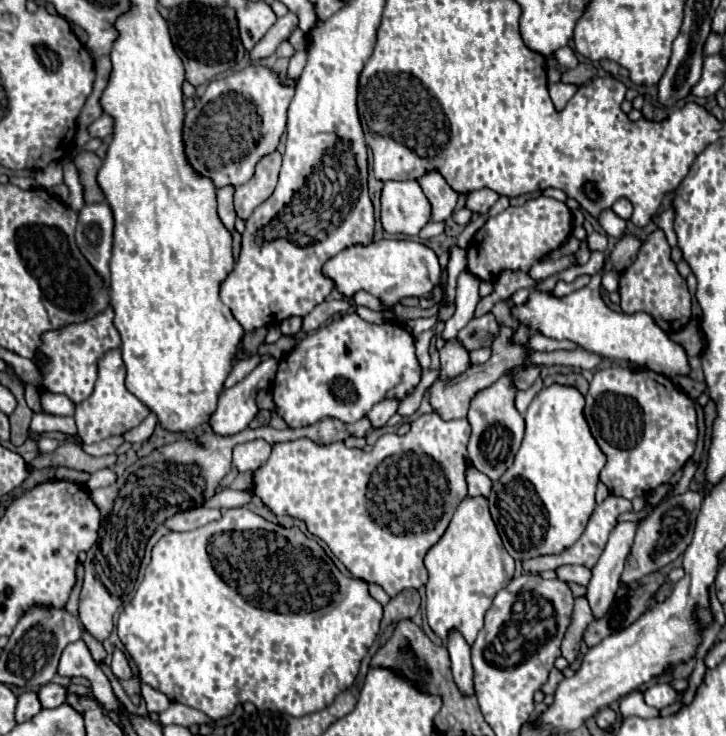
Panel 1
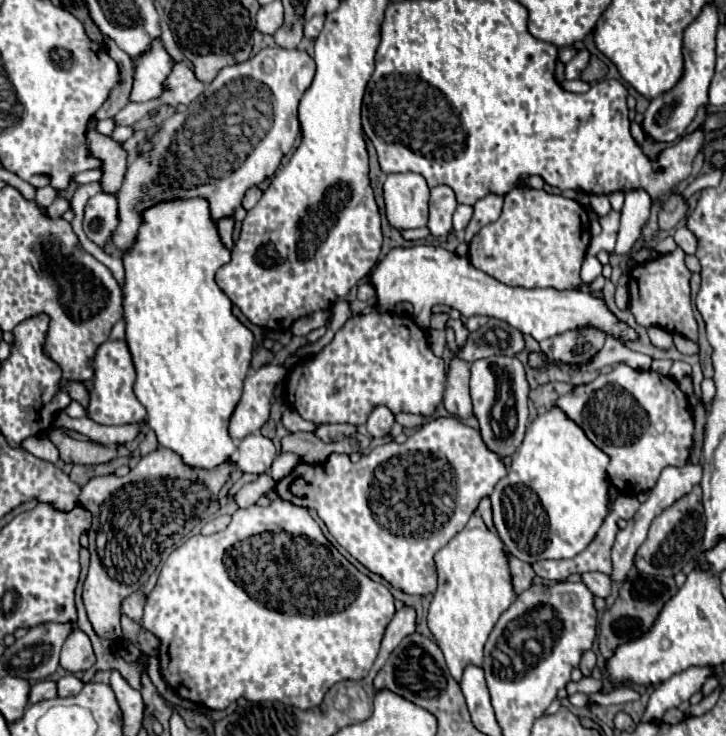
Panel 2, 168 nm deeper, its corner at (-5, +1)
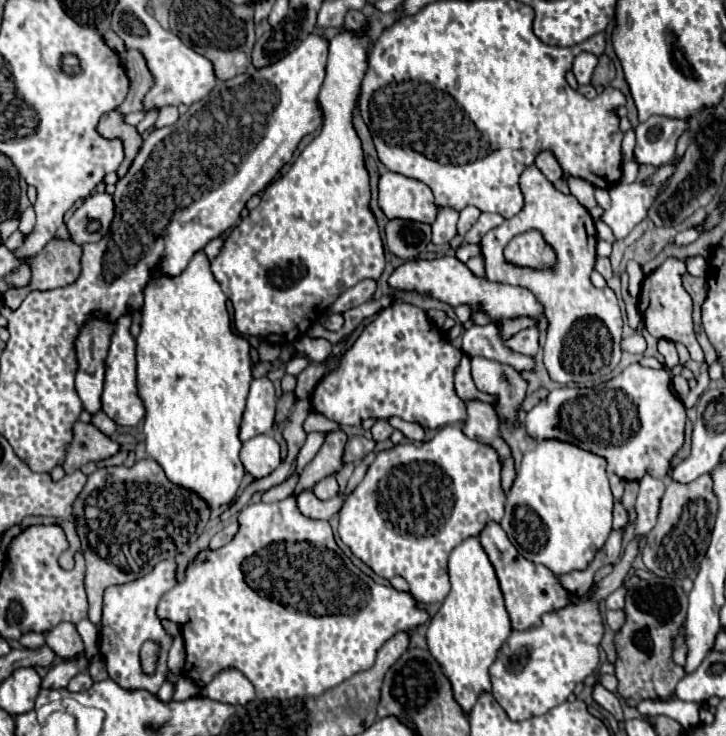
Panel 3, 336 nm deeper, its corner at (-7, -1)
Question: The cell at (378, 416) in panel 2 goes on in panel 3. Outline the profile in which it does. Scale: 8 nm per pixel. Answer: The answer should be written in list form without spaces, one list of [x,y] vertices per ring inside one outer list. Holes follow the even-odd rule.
[[[377,419],[371,427],[371,435],[375,441],[385,441],[391,437],[391,433],[393,433],[393,427],[389,425],[387,419]]]

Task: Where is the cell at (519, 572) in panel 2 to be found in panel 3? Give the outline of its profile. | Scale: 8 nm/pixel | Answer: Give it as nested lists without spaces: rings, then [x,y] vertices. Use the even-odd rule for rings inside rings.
[[[495,521],[487,523],[479,535],[479,541],[497,571],[497,579],[499,579],[499,585],[501,585],[501,591],[505,597],[505,607],[509,611],[513,629],[527,629],[531,625],[539,625],[539,617],[543,613],[561,609],[563,605],[569,603],[569,595],[559,585],[557,577],[545,565],[535,565],[535,563],[523,559],[517,553],[517,549],[511,545],[511,541],[507,539],[507,535],[503,533],[499,523],[495,523]]]

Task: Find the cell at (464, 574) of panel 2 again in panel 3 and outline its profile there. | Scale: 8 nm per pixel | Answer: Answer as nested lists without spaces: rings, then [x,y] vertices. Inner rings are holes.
[[[477,537],[463,539],[451,551],[449,579],[451,591],[429,623],[427,645],[431,655],[441,663],[443,673],[449,677],[457,703],[469,713],[479,693],[491,689],[487,671],[497,657],[499,645],[507,639],[507,633],[511,633],[511,621],[495,569]]]

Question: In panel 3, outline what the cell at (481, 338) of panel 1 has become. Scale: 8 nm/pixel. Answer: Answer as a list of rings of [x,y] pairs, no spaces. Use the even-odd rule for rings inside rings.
[[[529,327],[529,329],[523,329],[515,335],[511,335],[509,339],[503,339],[503,343],[507,349],[511,349],[515,353],[535,355],[539,349],[539,331],[535,327]]]

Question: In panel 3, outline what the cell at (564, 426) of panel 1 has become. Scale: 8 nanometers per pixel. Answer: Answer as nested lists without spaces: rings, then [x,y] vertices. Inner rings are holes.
[[[559,439],[535,441],[533,451],[523,455],[521,469],[505,495],[505,515],[501,527],[521,557],[549,567],[553,573],[569,573],[573,569],[585,569],[591,557],[605,545],[611,533],[611,509],[613,495],[607,479],[607,461],[595,453],[589,453],[573,443]]]

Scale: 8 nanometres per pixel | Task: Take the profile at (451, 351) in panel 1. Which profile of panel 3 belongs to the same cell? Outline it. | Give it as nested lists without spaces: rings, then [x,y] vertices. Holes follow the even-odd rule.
[[[467,399],[463,403],[465,403],[467,417],[463,423],[459,423],[461,431],[467,437],[487,443],[499,451],[501,461],[503,461],[503,489],[507,491],[515,479],[515,469],[513,469],[511,451],[505,445],[505,441],[499,437],[499,417],[495,409],[491,409],[489,403],[483,403],[477,399]]]

